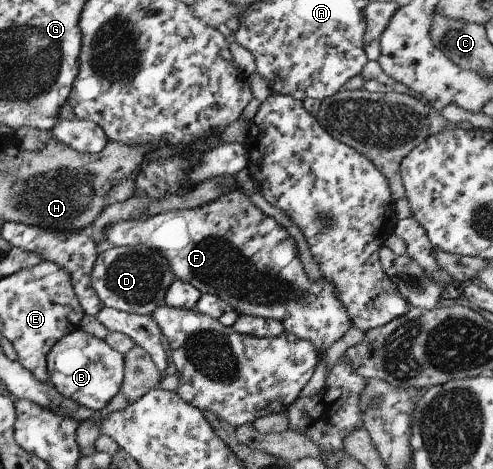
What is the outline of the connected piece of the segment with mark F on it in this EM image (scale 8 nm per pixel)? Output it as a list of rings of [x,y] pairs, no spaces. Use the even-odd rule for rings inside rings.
[[[234,190],[220,198],[189,209],[169,210],[153,217],[142,217],[133,221],[120,220],[106,226],[104,236],[115,247],[144,244],[161,252],[170,260],[176,280],[190,282],[201,294],[208,293],[221,297],[230,309],[239,315],[274,318],[285,325],[285,332],[302,340],[310,340],[318,350],[325,352],[336,340],[340,340],[352,327],[349,312],[336,296],[336,288],[323,278],[314,282],[302,266],[298,256],[297,241],[283,227],[273,223],[257,205],[242,191]]]

